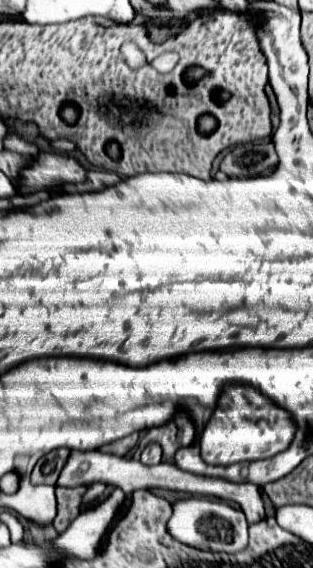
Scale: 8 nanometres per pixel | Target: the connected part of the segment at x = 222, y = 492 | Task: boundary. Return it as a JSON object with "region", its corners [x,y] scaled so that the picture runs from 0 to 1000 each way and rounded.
{"region":[[[224,792],[224,806],[211,810],[211,820],[192,831],[192,842],[179,856],[217,856],[243,859],[262,852],[294,852],[294,849],[332,849],[332,852],[364,852],[396,863],[396,870],[422,870],[428,863],[447,859],[530,859],[530,863],[569,863],[569,866],[601,866],[601,870],[633,870],[633,873],[684,873],[709,880],[741,880],[760,884],[767,894],[786,905],[792,923],[812,923],[843,912],[843,884],[831,873],[824,856],[799,849],[728,849],[709,842],[671,842],[671,838],[633,838],[613,831],[588,831],[556,817],[511,813],[505,820],[460,820],[441,810],[403,806],[403,803],[371,803],[371,799],[339,799],[319,792]]]}

